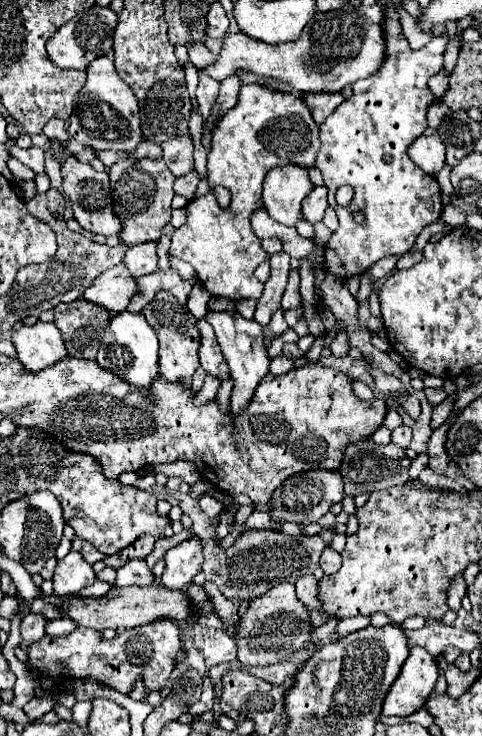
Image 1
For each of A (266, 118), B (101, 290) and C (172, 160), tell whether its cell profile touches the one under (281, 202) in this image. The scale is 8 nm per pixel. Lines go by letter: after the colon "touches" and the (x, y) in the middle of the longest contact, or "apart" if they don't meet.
A: touches (273, 168)
B: apart
C: apart

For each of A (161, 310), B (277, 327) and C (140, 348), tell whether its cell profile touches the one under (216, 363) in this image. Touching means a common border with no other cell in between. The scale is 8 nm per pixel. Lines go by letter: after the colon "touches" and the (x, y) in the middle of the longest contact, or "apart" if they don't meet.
A: touches (199, 342)
B: apart
C: apart

